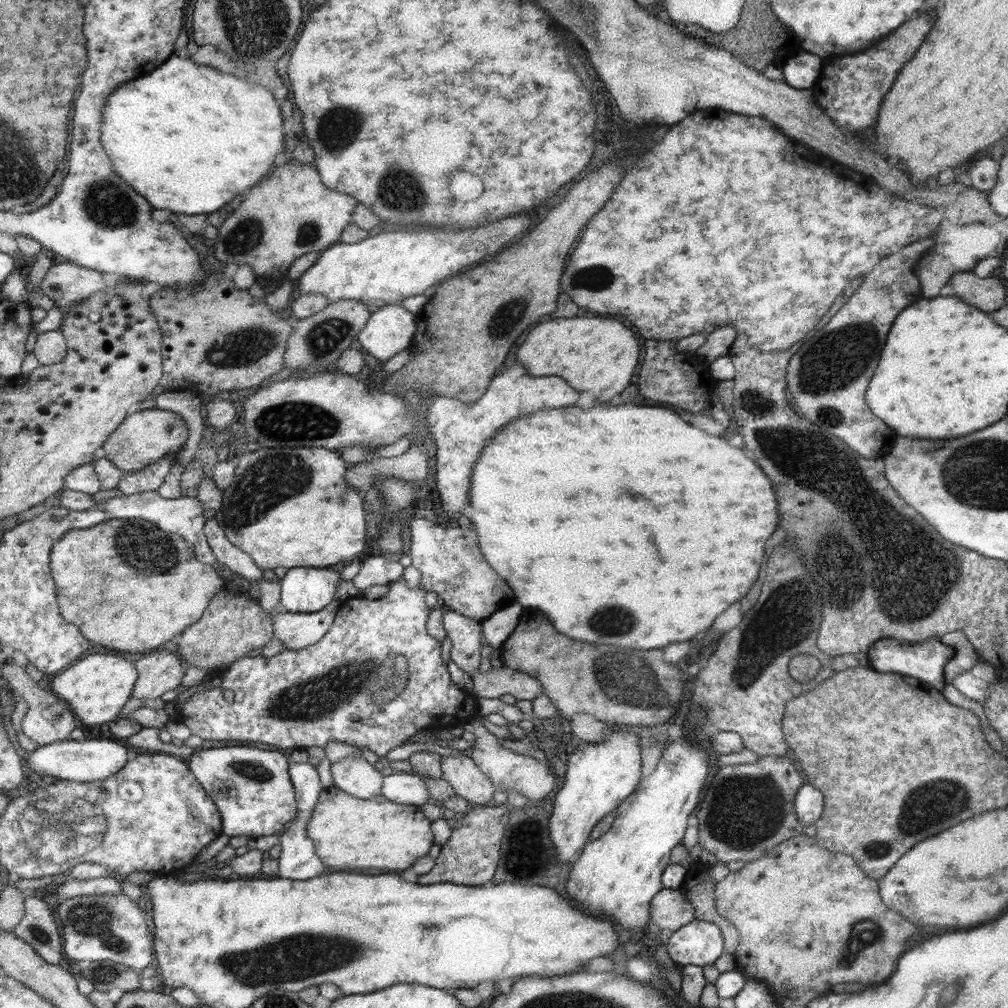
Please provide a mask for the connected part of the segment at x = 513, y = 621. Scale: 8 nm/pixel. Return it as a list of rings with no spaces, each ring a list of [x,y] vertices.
[[[514,603],[482,622],[482,635],[486,643],[493,649],[500,649],[519,626],[524,612],[520,604]]]

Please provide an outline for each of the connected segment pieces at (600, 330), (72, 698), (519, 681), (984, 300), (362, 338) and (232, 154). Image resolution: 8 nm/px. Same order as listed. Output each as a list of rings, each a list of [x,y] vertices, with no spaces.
[[[556,318],[534,328],[517,352],[517,362],[526,367],[532,377],[562,376],[580,392],[592,392],[596,398],[610,400],[628,384],[640,362],[640,342],[636,336],[616,320],[606,318]]]
[[[116,652],[113,656],[94,654],[58,674],[58,678],[54,680],[54,692],[72,705],[86,726],[102,726],[108,722],[116,722],[130,694],[134,693],[138,679],[139,672],[134,668],[134,664],[124,660],[120,653]]]
[[[506,666],[500,669],[489,669],[488,672],[479,672],[478,669],[471,675],[473,690],[476,697],[500,698],[502,694],[511,694],[517,700],[534,700],[544,687],[539,680],[524,671],[517,671]]]
[[[959,272],[949,281],[954,288],[956,298],[964,298],[964,302],[972,302],[978,310],[994,312],[1006,304],[1006,288],[1002,280],[988,276],[978,277],[974,272]]]
[[[402,304],[372,311],[366,326],[358,333],[358,342],[377,360],[387,361],[412,345],[419,325],[415,315]]]
[[[178,56],[168,58],[168,62],[164,62],[164,66],[160,66],[160,70],[150,72],[148,76],[142,76],[140,80],[132,79],[132,82],[126,82],[120,90],[116,91],[114,98],[108,101],[108,108],[104,114],[104,144],[108,154],[112,156],[114,168],[116,172],[124,178],[124,182],[128,182],[128,186],[132,186],[138,194],[144,194],[144,198],[148,198],[148,202],[152,202],[152,206],[156,206],[158,210],[172,210],[174,214],[210,214],[220,210],[224,204],[228,204],[234,196],[238,196],[242,190],[254,186],[258,180],[262,180],[262,174],[270,175],[270,168],[274,164],[274,158],[278,152],[282,152],[284,148],[284,134],[282,134],[282,112],[278,102],[274,100],[274,96],[258,86],[258,84],[246,84],[246,80],[228,76],[218,72],[216,68],[210,66],[198,66],[194,61]]]

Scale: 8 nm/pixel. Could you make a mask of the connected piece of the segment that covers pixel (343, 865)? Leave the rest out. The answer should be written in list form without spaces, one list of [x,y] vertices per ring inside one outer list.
[[[336,786],[323,787],[319,795],[320,798],[312,810],[306,831],[308,831],[308,837],[314,840],[316,854],[328,868],[334,868],[334,870],[354,870],[354,868],[406,870],[406,868],[411,868],[418,858],[428,855],[428,850],[432,848],[434,836],[430,830],[430,820],[422,814],[422,808],[419,806],[395,803],[381,794],[370,800],[362,800],[350,796]]]

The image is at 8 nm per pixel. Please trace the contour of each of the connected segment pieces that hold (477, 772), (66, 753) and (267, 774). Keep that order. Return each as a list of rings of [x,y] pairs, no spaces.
[[[459,752],[460,756],[445,757],[443,762],[444,780],[454,788],[456,795],[467,800],[472,807],[493,800],[494,783],[484,774],[468,756],[468,752]]]
[[[117,739],[66,740],[41,746],[30,756],[31,768],[40,776],[54,776],[58,779],[93,783],[103,781],[124,770],[127,766],[128,750]]]
[[[247,746],[198,749],[187,766],[203,784],[203,788],[220,806],[223,833],[233,836],[270,836],[284,830],[284,824],[296,816],[296,792],[290,782],[288,752],[260,750]]]

